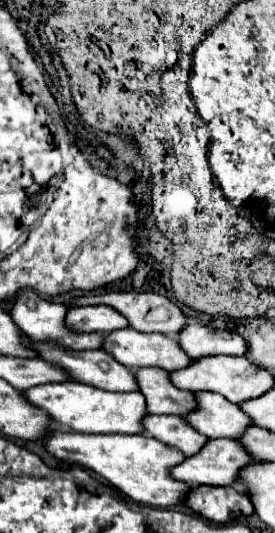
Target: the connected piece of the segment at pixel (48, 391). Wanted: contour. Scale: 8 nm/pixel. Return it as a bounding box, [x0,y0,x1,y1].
[26,381,146,435]

